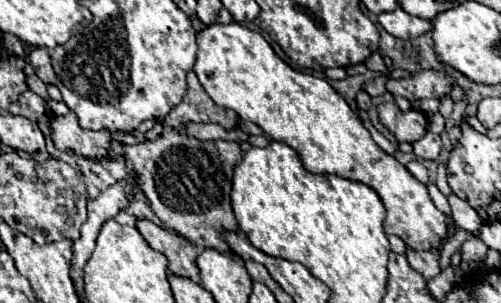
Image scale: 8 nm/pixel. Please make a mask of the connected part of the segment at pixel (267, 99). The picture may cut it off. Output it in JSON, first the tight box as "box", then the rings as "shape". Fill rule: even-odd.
{"box":[194,21,448,249],"shape":[[[216,21],[204,27],[202,31],[198,31],[196,41],[198,41],[198,57],[194,63],[194,73],[198,75],[204,91],[212,97],[216,105],[236,111],[244,121],[252,121],[258,127],[262,127],[262,131],[270,139],[286,143],[292,149],[296,149],[300,153],[302,165],[310,173],[322,173],[322,175],[334,173],[334,175],[354,179],[354,181],[360,181],[372,187],[388,211],[386,221],[384,221],[386,235],[402,237],[404,243],[412,249],[430,249],[430,247],[444,245],[446,231],[448,231],[446,217],[432,203],[426,185],[414,179],[404,165],[400,165],[392,155],[384,153],[372,141],[368,129],[362,125],[356,113],[324,79],[292,69],[288,63],[284,63],[274,53],[270,43],[258,31],[252,31],[240,23],[218,23]]]}

